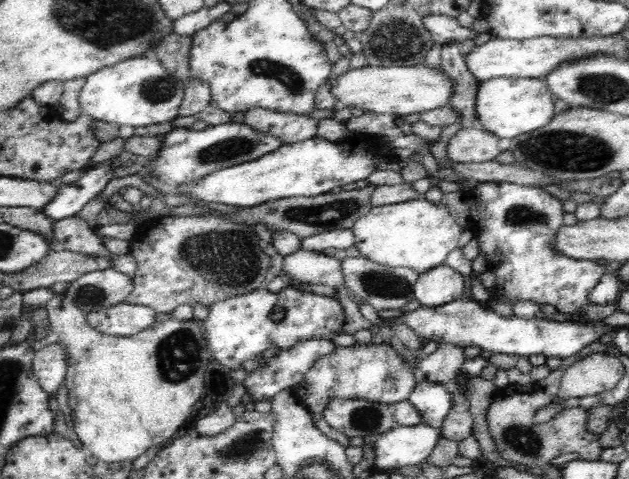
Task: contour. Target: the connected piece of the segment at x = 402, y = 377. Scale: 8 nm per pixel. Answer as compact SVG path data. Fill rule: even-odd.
M358 342L354 346L336 348L321 356L312 364L304 379L292 388L292 392L314 413L322 413L328 404L338 397L362 398L394 406L396 403L407 401L414 386L417 385L414 372L416 368L410 362L406 362L392 346Z

